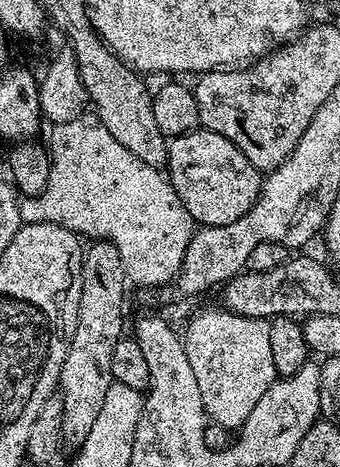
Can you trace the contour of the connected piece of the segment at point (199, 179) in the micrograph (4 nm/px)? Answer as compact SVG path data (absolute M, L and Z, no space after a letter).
M197 128L194 132L188 132L184 136L173 136L168 141L168 163L166 175L178 198L186 206L186 210L192 215L193 221L200 226L226 226L230 222L238 222L242 214L246 214L254 206L254 202L260 199L262 187L262 173L255 168L230 142L230 138L222 138L222 134L214 134L209 128Z

